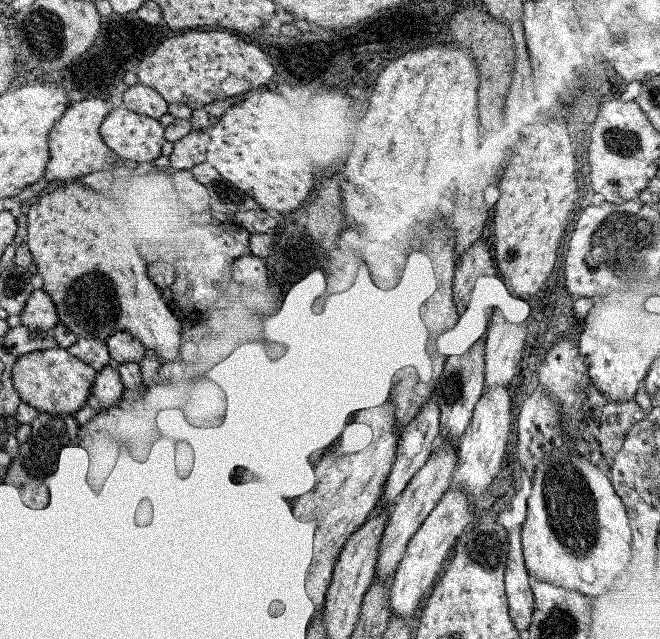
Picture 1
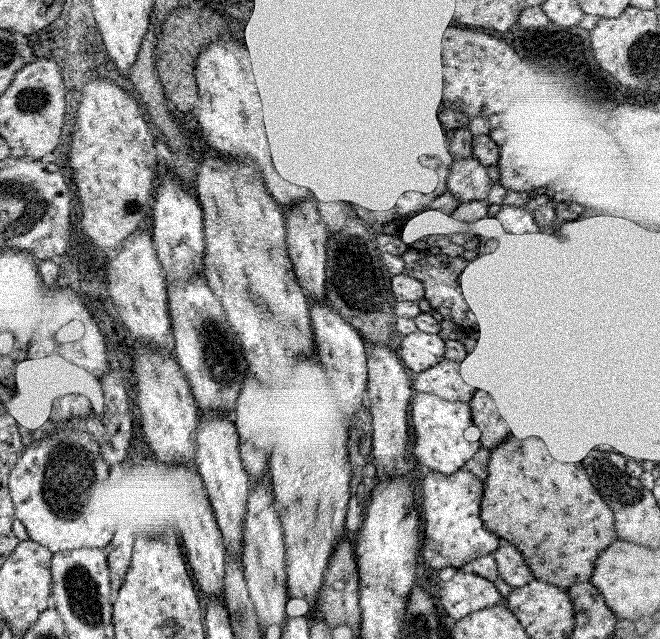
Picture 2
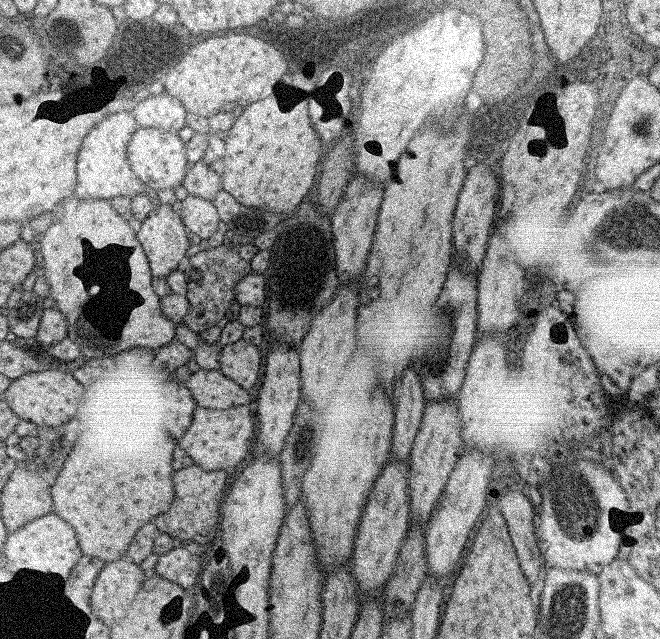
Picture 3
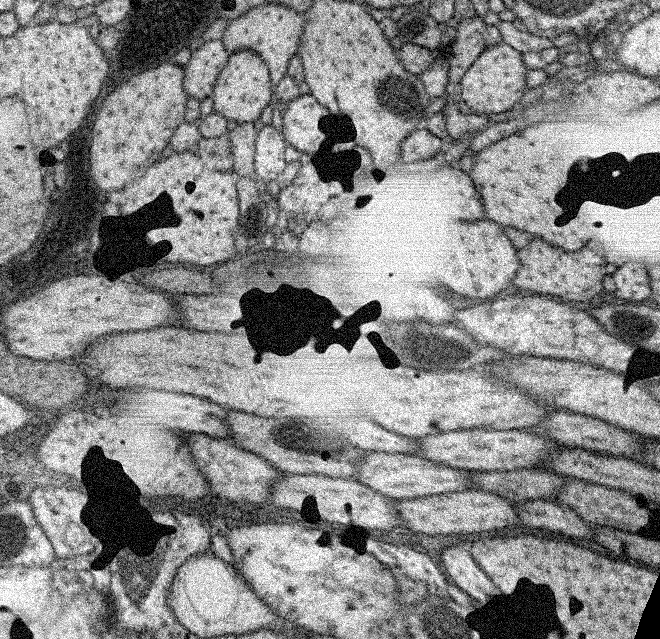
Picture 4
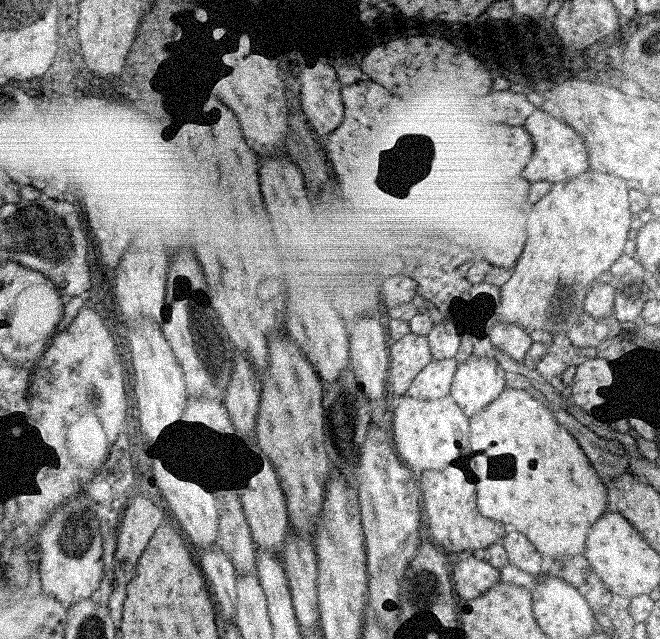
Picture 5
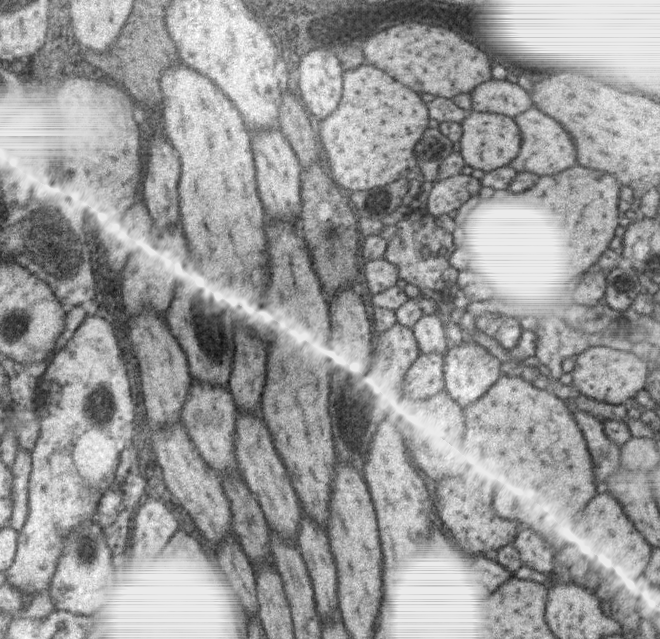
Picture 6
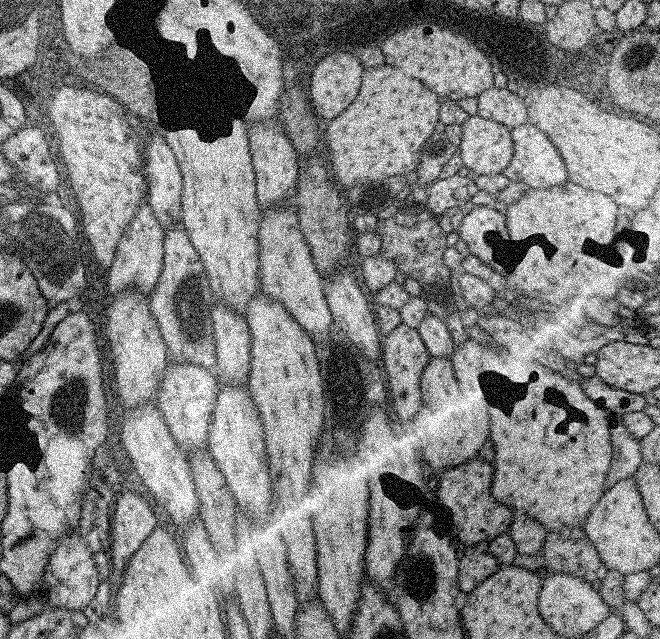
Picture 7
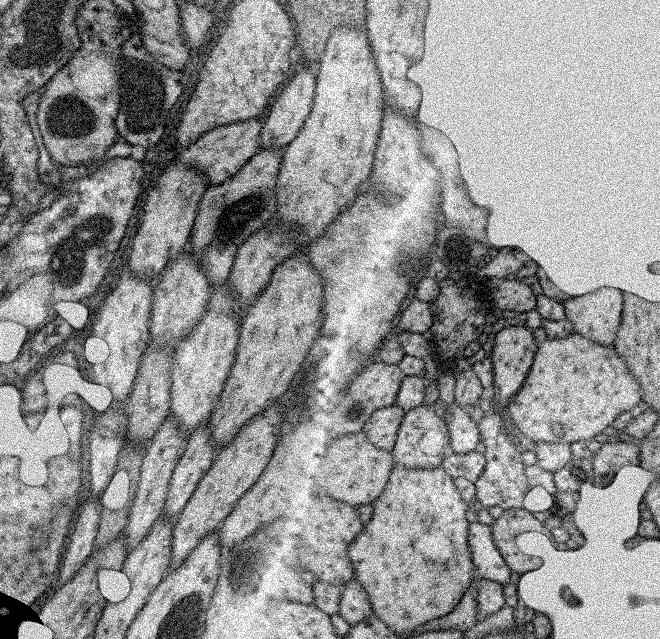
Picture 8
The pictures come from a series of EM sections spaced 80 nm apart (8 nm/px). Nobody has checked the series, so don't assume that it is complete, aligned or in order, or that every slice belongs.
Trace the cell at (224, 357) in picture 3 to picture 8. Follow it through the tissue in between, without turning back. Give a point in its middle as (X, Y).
(376, 387)

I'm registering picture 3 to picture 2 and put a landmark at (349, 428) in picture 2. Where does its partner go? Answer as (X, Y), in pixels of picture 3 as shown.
(311, 440)

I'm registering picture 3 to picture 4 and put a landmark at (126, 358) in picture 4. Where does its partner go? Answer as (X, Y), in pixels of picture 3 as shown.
(447, 126)

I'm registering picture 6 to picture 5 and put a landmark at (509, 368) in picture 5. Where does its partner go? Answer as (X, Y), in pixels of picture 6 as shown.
(505, 359)

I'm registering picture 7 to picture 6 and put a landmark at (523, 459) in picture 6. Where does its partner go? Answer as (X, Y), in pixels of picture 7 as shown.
(547, 450)

